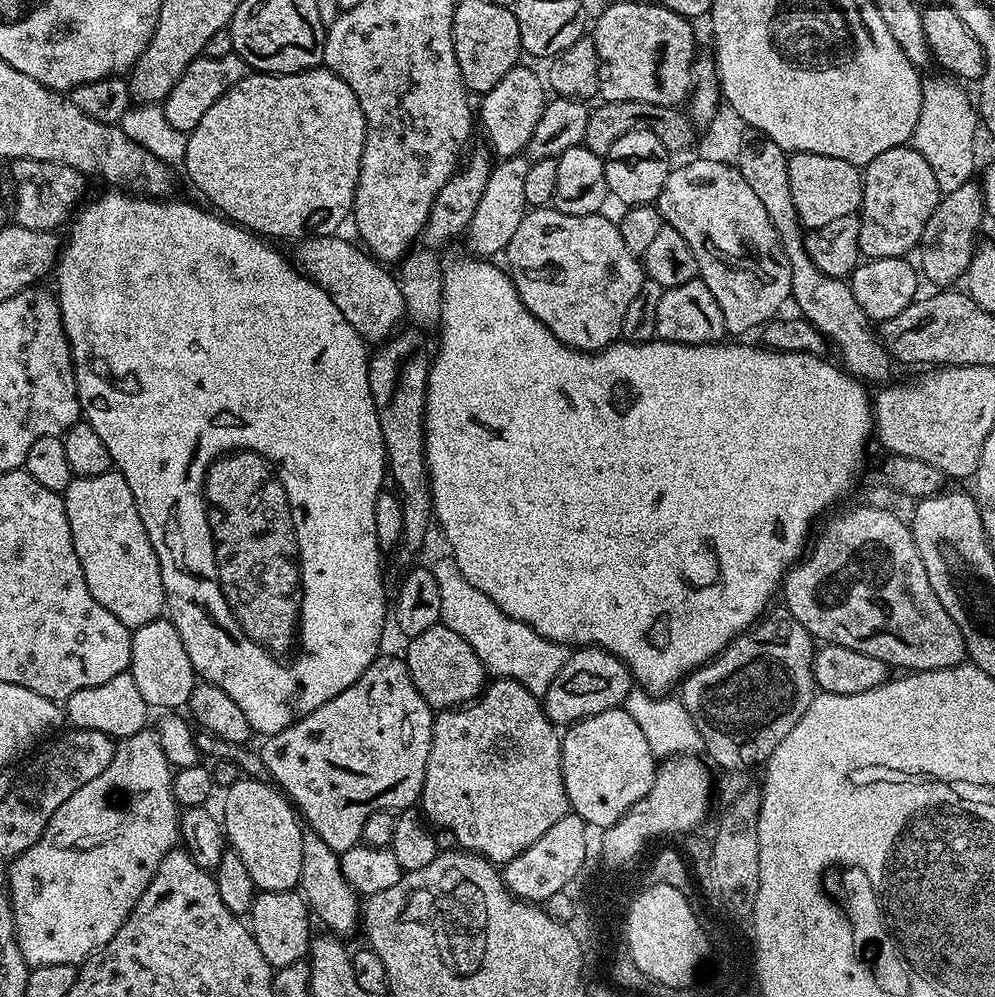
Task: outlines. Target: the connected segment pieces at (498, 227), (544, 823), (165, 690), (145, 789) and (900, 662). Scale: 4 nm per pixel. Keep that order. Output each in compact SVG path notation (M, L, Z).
M527 155L510 156L501 159L493 167L490 178L486 182L486 190L482 192L482 202L478 202L478 210L474 210L474 218L470 218L466 229L468 244L473 253L480 258L496 258L508 247L510 238L514 238L514 230L518 230L518 222L522 222L524 213L529 211L526 202L526 170L530 163Z
M493 679L472 703L458 708L440 710L435 713L432 721L430 758L426 762L426 778L424 779L424 788L420 791L419 798L419 803L421 805L424 804L424 808L422 807L423 815L436 828L454 830L454 838L461 849L474 852L478 856L485 856L487 860L491 860L497 866L510 863L518 854L522 854L530 846L534 846L534 842L538 842L538 838L542 838L542 834L546 834L546 830L550 830L550 826L554 826L554 822L558 822L558 818L569 815L570 805L564 779L562 778L561 739L561 729L553 724L551 718L544 713L541 697L535 696L526 686L520 685L517 681Z
M167 618L146 622L146 626L132 632L130 671L134 682L138 685L138 691L142 693L142 698L146 698L148 707L152 710L183 709L198 683L196 671L190 662L190 654L186 654L186 646L182 646L182 634L174 630L171 620Z
M146 726L138 734L123 737L116 745L114 758L110 758L110 766L106 766L106 770L102 770L102 774L98 774L98 778L90 778L90 782L86 782L86 786L82 786L82 790L74 790L74 794L70 794L70 798L66 798L66 802L62 802L62 806L58 806L58 810L54 810L54 818L50 818L42 838L38 838L38 842L34 842L34 846L30 846L30 850L22 853L8 867L8 893L12 895L16 941L22 950L22 958L29 966L32 968L50 966L51 964L75 964L79 966L88 957L93 956L99 948L106 946L106 942L110 942L110 938L114 938L114 934L118 934L118 930L134 910L138 898L142 898L146 886L150 886L162 858L166 858L166 854L177 847L178 805L172 793L173 775L174 769L168 763L166 754L162 750L160 737L153 729L151 732L151 727Z
M860 504L846 509L841 516L831 516L823 521L824 529L816 545L814 540L803 559L784 575L783 607L788 608L817 641L846 646L858 650L858 654L870 654L870 658L882 658L882 662L893 669L900 668L896 670L929 672L965 663L968 651L962 630L958 630L954 618L946 614L946 606L938 602L938 594L934 594L934 586L930 586L930 578L926 578L926 566L922 566L905 517L903 520L890 509L875 508L872 504Z

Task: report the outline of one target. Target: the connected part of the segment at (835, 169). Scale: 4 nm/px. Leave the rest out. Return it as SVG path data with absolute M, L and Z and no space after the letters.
M793 152L788 157L788 173L790 174L790 194L794 198L794 210L798 210L798 218L805 229L825 228L838 218L846 218L859 213L864 202L864 181L859 167L850 162L842 162L842 158L826 158L826 154L810 154L809 152Z

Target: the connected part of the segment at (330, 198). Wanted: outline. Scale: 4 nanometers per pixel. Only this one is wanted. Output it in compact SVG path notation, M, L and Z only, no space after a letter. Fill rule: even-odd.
M323 66L311 68L289 76L249 74L246 78L242 78L242 82L238 82L238 86L227 88L222 98L218 98L218 102L214 102L214 106L210 106L210 110L202 114L202 122L198 122L198 126L194 126L194 130L188 133L182 168L183 171L188 171L193 186L209 200L207 203L219 215L231 220L233 224L239 224L240 227L265 238L296 235L299 237L301 235L299 232L311 222L312 216L318 215L319 212L333 212L336 216L345 217L351 213L365 142L366 118L362 114L362 106L358 106L358 98L354 98L354 90L350 90L350 86L346 86L346 82L342 82L342 78L338 78L338 74L334 74L328 68Z

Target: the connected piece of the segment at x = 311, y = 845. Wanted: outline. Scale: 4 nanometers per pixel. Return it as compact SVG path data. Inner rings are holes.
M311 830L303 831L302 874L299 887L315 919L328 927L325 929L339 936L347 936L346 934L354 931L355 928L357 931L362 916L359 893L353 891L346 882L341 872L339 855L330 850L330 846Z

